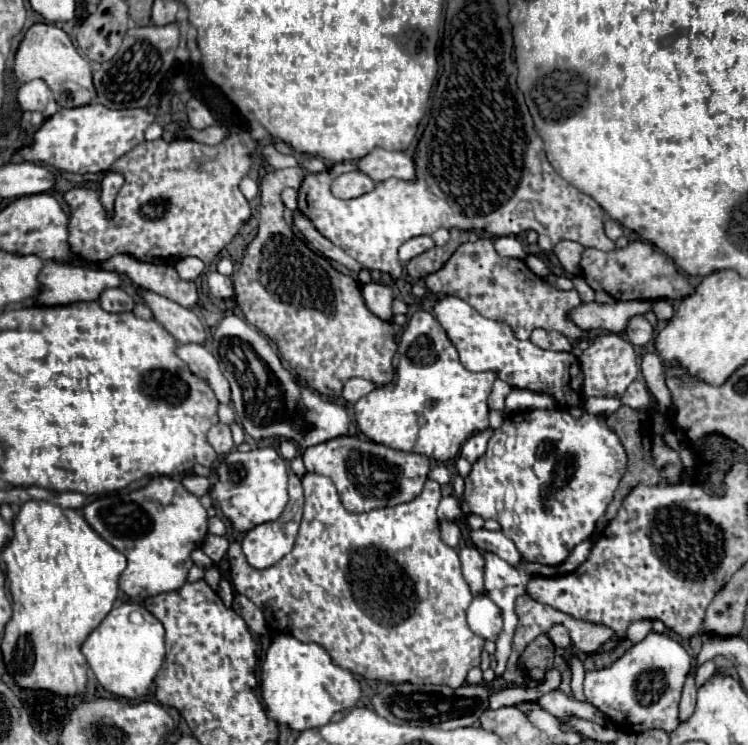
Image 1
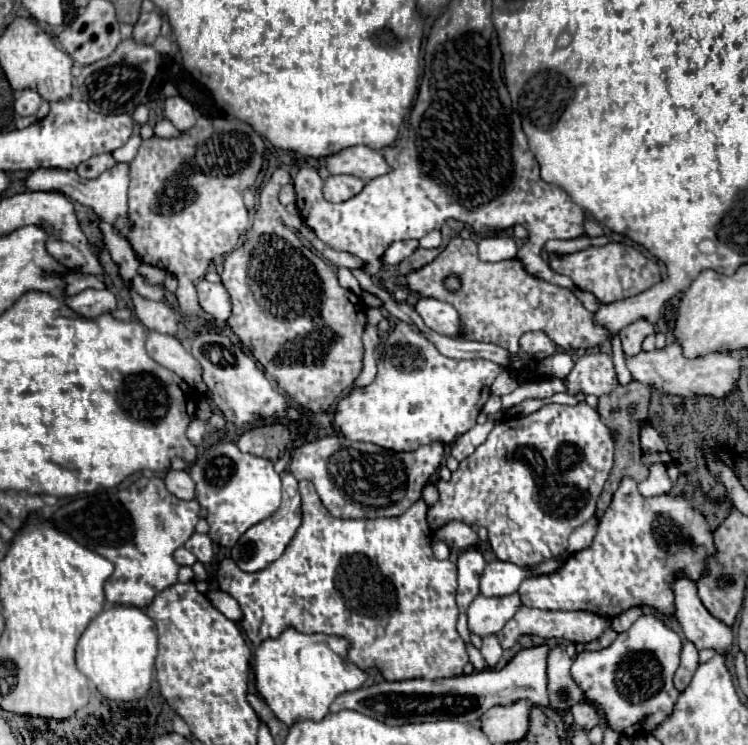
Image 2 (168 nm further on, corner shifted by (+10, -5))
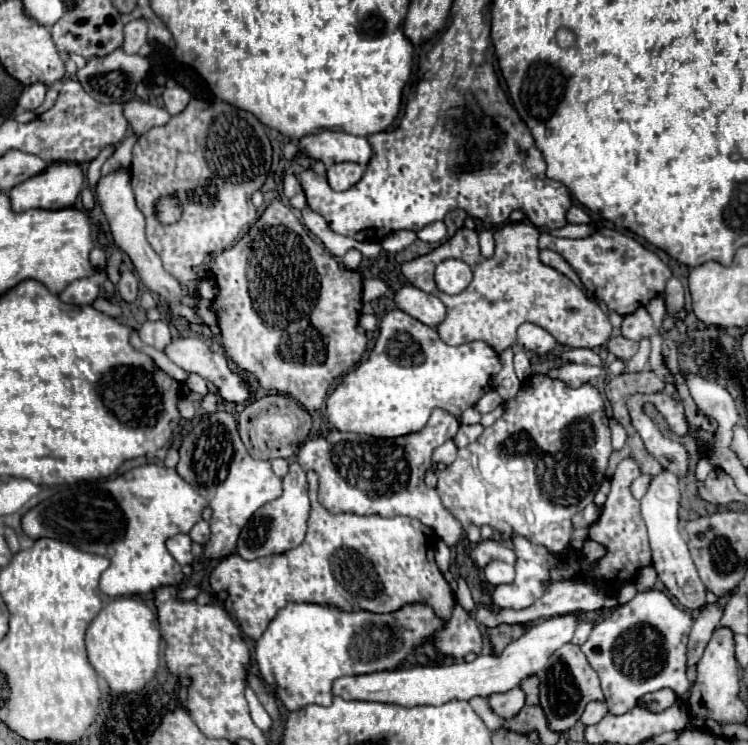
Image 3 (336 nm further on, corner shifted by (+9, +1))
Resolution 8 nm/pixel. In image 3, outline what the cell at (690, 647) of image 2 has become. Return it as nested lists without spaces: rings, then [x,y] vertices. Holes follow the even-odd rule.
[[[720,598],[718,604],[708,604],[694,620],[694,626],[690,630],[690,640],[688,640],[688,662],[686,666],[692,668],[698,664],[698,660],[702,658],[702,652],[706,648],[706,644],[710,642],[712,638],[712,632],[718,624],[718,620],[722,618],[722,610],[724,610],[724,604],[726,604],[728,598]]]

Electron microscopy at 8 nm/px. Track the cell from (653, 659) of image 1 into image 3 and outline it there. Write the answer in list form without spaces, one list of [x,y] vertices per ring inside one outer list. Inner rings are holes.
[[[658,590],[636,594],[634,600],[618,606],[608,618],[594,626],[580,648],[602,682],[610,714],[626,714],[638,706],[644,694],[662,688],[674,690],[676,698],[682,700],[690,688],[686,678],[686,642],[690,626],[692,616]]]

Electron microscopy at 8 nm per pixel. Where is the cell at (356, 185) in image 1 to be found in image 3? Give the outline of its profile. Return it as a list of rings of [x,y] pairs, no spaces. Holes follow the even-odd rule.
[[[342,162],[342,164],[334,164],[328,168],[328,184],[332,190],[348,190],[354,184],[360,182],[360,178],[364,176],[364,166],[352,164],[352,162]]]

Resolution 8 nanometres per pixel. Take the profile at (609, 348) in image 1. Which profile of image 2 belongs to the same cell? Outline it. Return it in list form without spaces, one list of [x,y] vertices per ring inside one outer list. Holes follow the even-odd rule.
[[[595,352],[577,358],[575,368],[565,378],[565,384],[569,388],[569,394],[577,392],[595,394],[595,396],[609,394],[617,386],[611,356]]]

